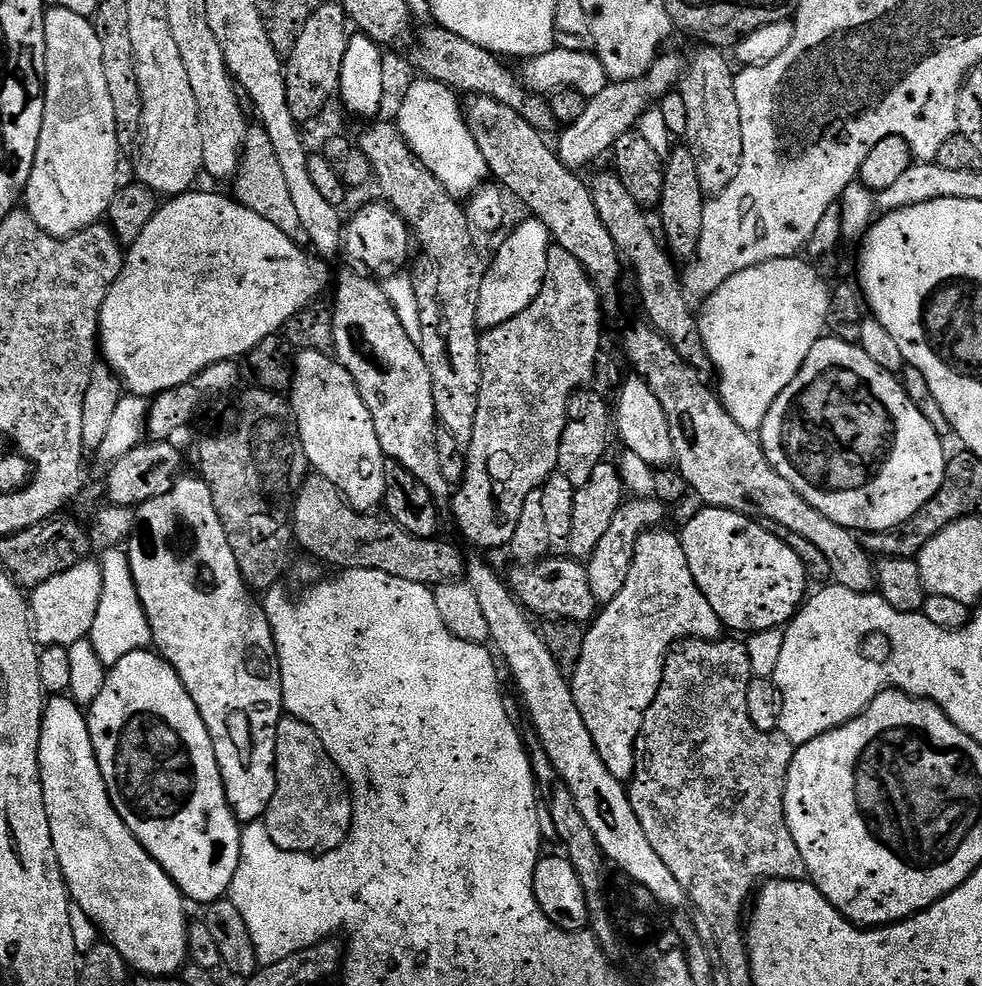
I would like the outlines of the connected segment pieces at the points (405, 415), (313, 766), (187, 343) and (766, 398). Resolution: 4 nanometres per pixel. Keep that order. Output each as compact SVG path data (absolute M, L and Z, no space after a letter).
M356 272L346 273L336 288L336 301L330 304L336 342L335 359L339 360L340 365L354 378L358 394L362 394L362 402L366 402L370 418L374 418L374 430L378 430L378 444L382 446L385 457L410 470L410 474L414 474L414 478L418 478L418 482L422 482L422 486L430 490L437 502L451 501L454 488L442 476L442 465L438 459L438 421L432 375L422 358L419 343L412 340L410 334L406 334L405 327L398 320L398 314L384 292L384 284L375 284L371 275L363 275L359 276Z
M287 714L276 727L276 785L262 823L274 846L307 856L325 856L340 848L352 829L352 789L342 770L315 730Z
M193 190L183 192L181 196L165 199L159 205L146 228L138 235L138 240L127 249L124 257L124 268L118 274L114 286L106 294L106 302L100 311L99 347L102 349L103 359L109 368L120 378L120 383L131 395L145 398L155 398L160 393L170 390L174 386L188 384L202 370L214 366L218 362L227 360L239 361L247 357L248 353L258 346L258 342L267 336L277 335L288 321L295 318L299 312L307 309L324 292L328 284L328 268L323 259L317 258L311 251L295 244L274 222L266 222L262 214L254 214L246 206L237 204L235 199L219 196L216 192L199 192Z
M787 256L786 258L774 258L770 262L762 262L758 266L750 266L750 270L742 270L738 274L734 274L726 282L722 284L717 292L712 293L703 301L704 309L699 309L698 319L700 321L700 333L704 339L704 345L708 351L708 356L712 360L712 368L714 372L720 375L720 388L718 387L718 395L724 409L730 414L730 418L734 418L734 422L738 422L738 426L742 426L742 430L756 434L759 433L762 422L766 422L766 414L770 414L770 406L774 406L774 398L778 398L778 394L782 394L782 390L786 390L786 386L790 386L790 382L794 382L794 378L798 374L798 370L802 370L802 366L806 362L806 358L810 354L810 350L814 350L814 342L818 342L820 337L825 335L828 327L828 298L830 295L830 284L827 284L814 269L811 268L807 259L797 258L796 256Z

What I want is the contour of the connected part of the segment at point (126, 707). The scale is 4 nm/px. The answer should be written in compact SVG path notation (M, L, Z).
M152 650L126 654L126 658L122 658L116 664L111 665L107 669L107 673L108 677L102 686L102 694L98 694L98 698L94 698L94 702L87 709L86 715L90 738L94 742L94 750L102 770L102 778L108 787L110 802L114 806L114 810L118 810L122 822L126 822L126 826L134 834L134 838L138 838L140 845L152 855L154 862L158 862L158 866L162 866L162 870L166 870L166 874L180 888L180 893L191 903L193 900L196 904L207 906L216 900L225 899L232 890L234 870L238 870L242 828L228 805L222 774L218 770L218 762L214 758L212 739L206 730L206 722L202 722L202 714L198 714L198 706L194 706L194 698L190 698L190 694L186 694L186 686L182 686L178 674L164 661L163 656Z

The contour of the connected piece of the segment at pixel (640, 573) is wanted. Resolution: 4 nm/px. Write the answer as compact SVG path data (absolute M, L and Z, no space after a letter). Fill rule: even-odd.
M657 526L640 533L634 548L634 562L630 562L630 574L626 574L626 586L622 586L614 602L603 605L598 615L585 631L582 642L582 658L578 666L570 673L570 683L574 702L578 702L578 714L598 746L598 758L614 774L614 778L631 781L636 769L636 739L642 730L646 710L654 702L660 689L664 663L672 645L689 638L698 640L718 640L722 636L722 625L714 606L706 602L706 594L698 590L694 574L690 574L690 562L686 562L686 550L674 531L667 532L667 527Z

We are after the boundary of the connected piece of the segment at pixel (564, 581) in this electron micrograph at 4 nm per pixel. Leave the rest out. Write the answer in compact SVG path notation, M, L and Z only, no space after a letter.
M552 556L531 566L516 566L512 580L510 576L510 587L525 609L532 614L537 612L540 618L588 622L598 612L594 594L590 594L588 569L581 561L571 558Z

